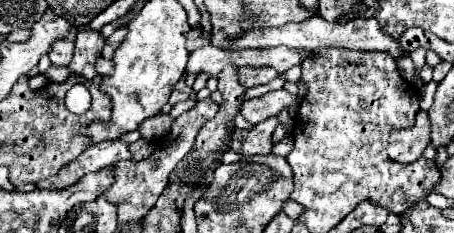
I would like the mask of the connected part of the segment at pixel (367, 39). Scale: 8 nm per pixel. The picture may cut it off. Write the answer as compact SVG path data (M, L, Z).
M314 16L306 22L300 24L284 24L278 28L264 28L264 30L250 30L246 32L234 46L230 48L270 48L270 46L288 46L288 48L302 48L302 50L318 50L324 46L342 46L342 48L350 48L350 50L378 50L378 52L386 52L390 54L394 60L400 60L404 56L408 56L408 52L400 46L398 40L386 36L386 32L382 32L379 27L378 20L372 18L352 18L346 24L340 22L326 22L320 16Z

